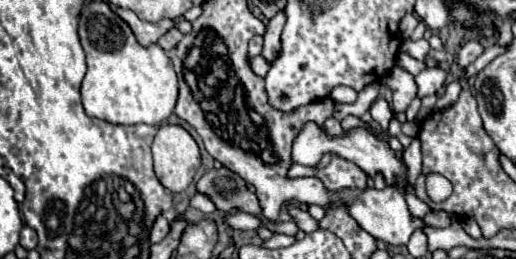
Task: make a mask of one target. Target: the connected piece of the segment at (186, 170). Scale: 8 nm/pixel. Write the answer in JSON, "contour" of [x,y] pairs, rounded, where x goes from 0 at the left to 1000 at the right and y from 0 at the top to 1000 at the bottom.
{"contour":[[[312,479],[293,564],[297,656],[308,703],[335,749],[355,741],[390,641],[382,548],[362,502],[335,479]]]}

